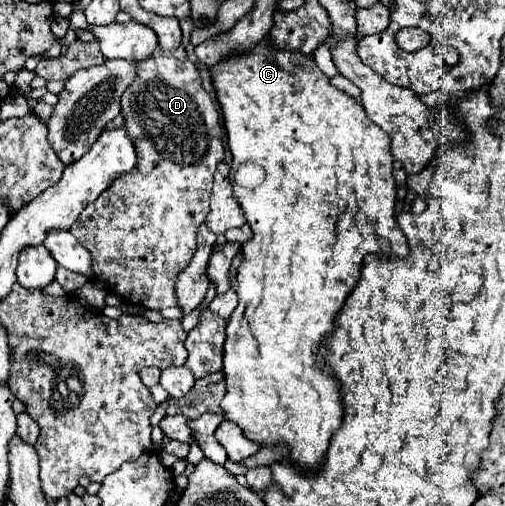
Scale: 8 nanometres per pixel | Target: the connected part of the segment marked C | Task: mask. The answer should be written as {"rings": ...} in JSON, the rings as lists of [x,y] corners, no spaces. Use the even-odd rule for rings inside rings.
{"rings":[[[265,35],[253,49],[245,53],[233,53],[225,57],[221,63],[213,65],[209,69],[217,101],[223,111],[223,123],[227,131],[227,145],[233,155],[231,163],[231,183],[233,183],[233,195],[243,207],[245,219],[253,231],[253,237],[241,247],[241,265],[237,269],[237,283],[235,291],[239,297],[239,305],[233,311],[229,325],[227,325],[227,341],[225,341],[225,355],[223,355],[223,373],[227,381],[227,395],[221,401],[223,417],[227,421],[237,423],[247,439],[253,439],[261,447],[277,447],[277,445],[287,445],[289,447],[289,461],[299,467],[303,473],[311,475],[319,469],[319,465],[325,461],[329,441],[333,433],[341,427],[343,419],[343,403],[341,403],[341,389],[339,381],[335,375],[329,371],[323,359],[319,359],[319,343],[323,341],[325,335],[329,335],[335,327],[335,317],[339,309],[343,307],[347,295],[353,291],[359,279],[359,267],[363,263],[363,257],[369,253],[379,253],[383,257],[407,257],[409,247],[405,245],[405,235],[399,229],[395,221],[395,197],[397,197],[397,183],[393,179],[393,155],[391,155],[391,139],[387,133],[377,127],[365,113],[363,105],[349,97],[345,91],[333,87],[329,83],[329,77],[317,67],[313,57],[303,55],[301,51],[287,51],[287,49],[277,49],[273,47],[269,35]],[[243,165],[255,165],[263,169],[261,179],[257,177],[255,183],[247,183],[239,179],[241,167]]]}

